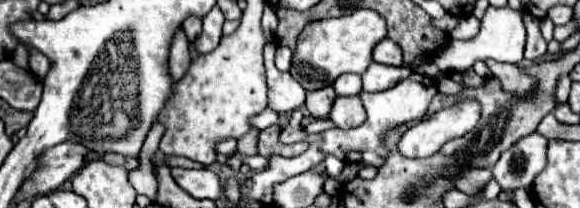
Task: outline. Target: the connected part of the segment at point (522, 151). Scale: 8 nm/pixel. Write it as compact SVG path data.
M529 134L505 150L493 166L493 178L507 190L531 188L533 178L547 162L547 140L541 134Z

